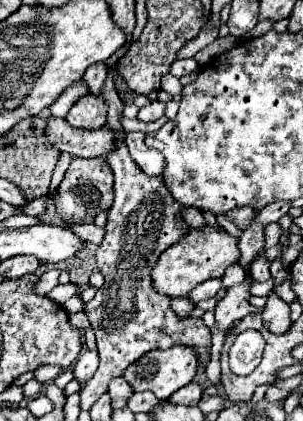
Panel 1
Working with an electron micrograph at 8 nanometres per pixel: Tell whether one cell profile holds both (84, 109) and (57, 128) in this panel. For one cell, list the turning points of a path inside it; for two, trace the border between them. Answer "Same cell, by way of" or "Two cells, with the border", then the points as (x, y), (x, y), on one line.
Two cells, with the border (66, 120), (72, 127), (83, 130), (98, 130), (100, 129), (100, 127), (104, 127), (104, 125), (107, 124)

